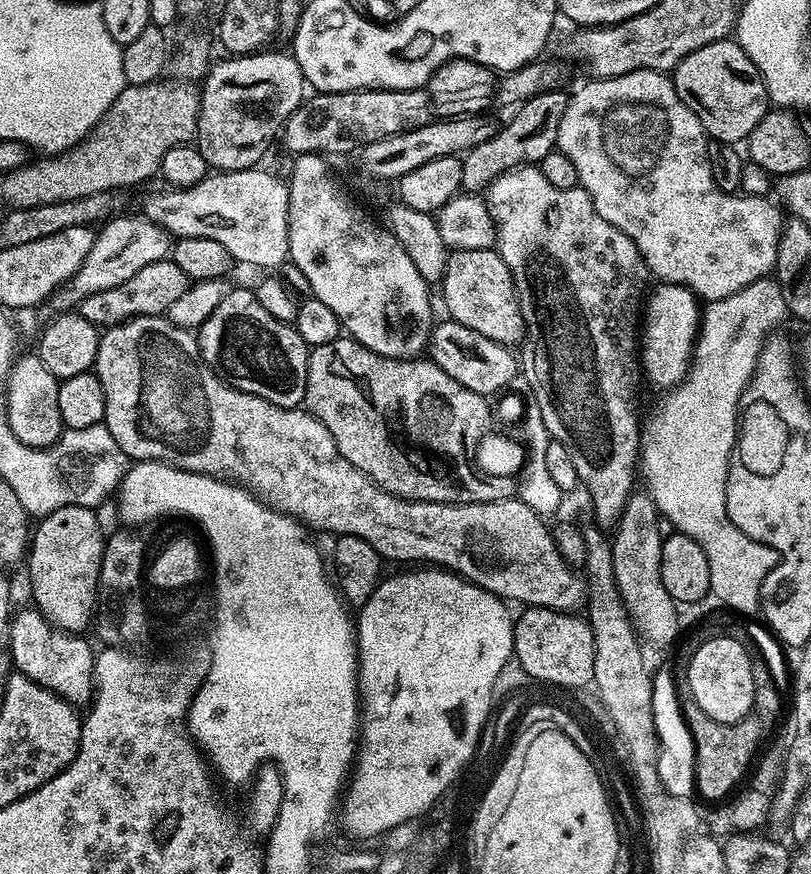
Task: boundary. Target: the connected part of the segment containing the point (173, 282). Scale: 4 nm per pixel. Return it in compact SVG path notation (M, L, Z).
M170 258L154 262L138 270L134 278L126 278L118 286L110 286L110 290L98 290L98 294L90 294L86 299L79 301L78 311L86 322L90 322L101 330L121 324L123 320L133 320L135 316L164 316L174 298L186 294L189 278Z

